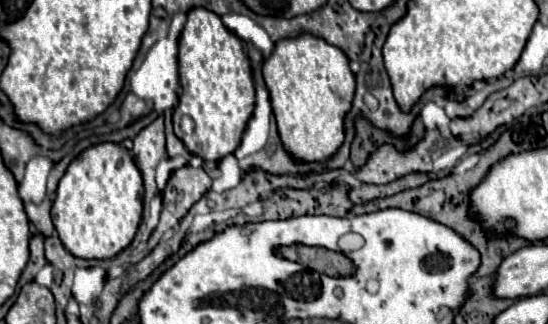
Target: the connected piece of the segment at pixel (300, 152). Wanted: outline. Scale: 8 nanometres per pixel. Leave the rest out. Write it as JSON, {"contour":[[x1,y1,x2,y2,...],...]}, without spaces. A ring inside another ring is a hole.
{"contour":[[299,33,297,37,279,39,271,51,271,55,263,61,263,77,269,89,273,113,279,127,279,137,283,147,299,161,327,161,337,147,343,143,343,119,351,107,355,93,355,75,349,69,347,55,329,45,325,39,315,37,311,33]]}

